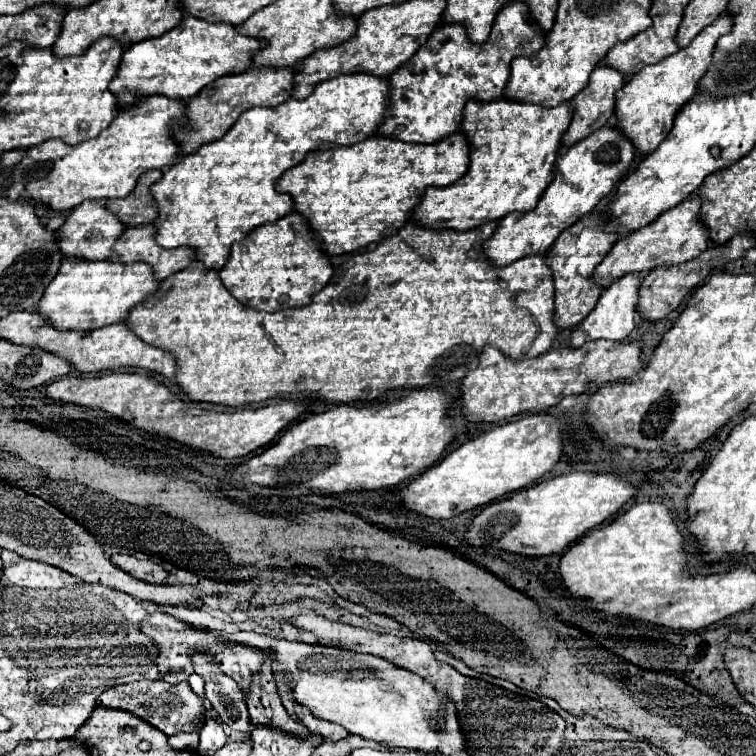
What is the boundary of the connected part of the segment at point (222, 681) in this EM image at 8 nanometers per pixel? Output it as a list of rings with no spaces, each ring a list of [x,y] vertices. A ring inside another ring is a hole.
[[[195,651],[191,655],[195,673],[205,681],[205,697],[211,701],[223,723],[231,725],[235,731],[247,731],[251,721],[241,687],[217,667],[217,661],[209,661],[207,657],[211,657],[207,651]]]

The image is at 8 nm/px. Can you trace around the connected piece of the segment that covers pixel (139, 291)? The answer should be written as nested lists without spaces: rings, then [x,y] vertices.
[[[69,257],[65,263],[61,263],[57,279],[53,279],[53,283],[49,283],[45,289],[41,303],[37,303],[37,311],[41,311],[57,329],[89,331],[125,321],[129,311],[149,295],[155,295],[157,289],[159,281],[155,279],[153,269],[143,261],[117,263],[109,259],[89,261]]]

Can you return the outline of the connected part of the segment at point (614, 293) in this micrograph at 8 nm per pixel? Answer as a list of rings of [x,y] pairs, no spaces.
[[[627,273],[621,279],[617,279],[615,283],[611,283],[601,299],[597,301],[595,309],[587,315],[587,319],[583,319],[581,325],[575,327],[573,335],[571,335],[571,345],[573,347],[581,347],[587,341],[593,339],[609,339],[609,341],[625,341],[627,335],[635,329],[635,319],[639,317],[637,311],[637,303],[639,303],[639,287],[643,283],[643,275],[641,273]]]

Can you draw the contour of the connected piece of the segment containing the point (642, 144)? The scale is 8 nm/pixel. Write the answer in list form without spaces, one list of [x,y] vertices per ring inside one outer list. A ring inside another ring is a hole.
[[[723,13],[721,17],[715,19],[715,23],[707,25],[685,49],[679,49],[677,53],[665,57],[655,65],[643,67],[639,73],[627,79],[621,93],[617,93],[615,117],[617,127],[621,127],[621,131],[625,131],[625,135],[629,135],[633,143],[637,143],[637,153],[649,155],[669,135],[675,115],[697,93],[699,81],[711,65],[713,49],[719,37],[731,33],[731,29],[733,29],[733,15]]]

